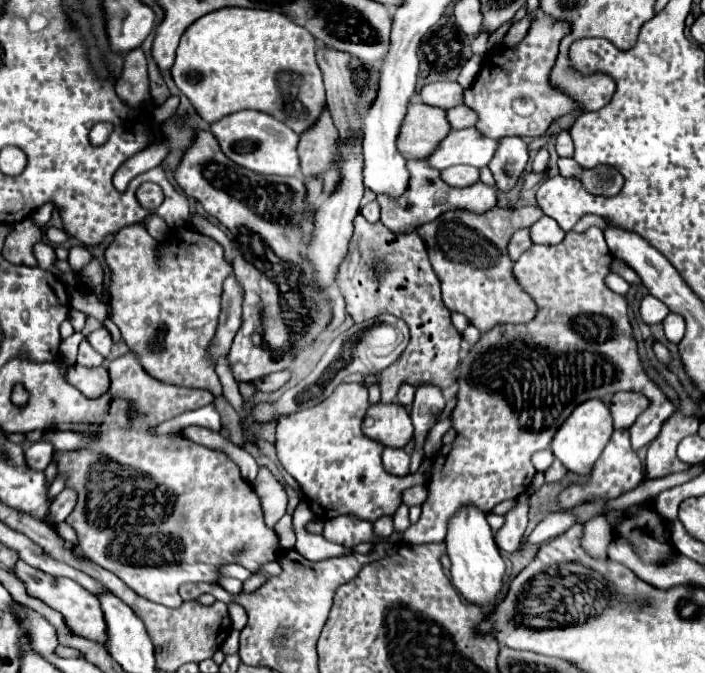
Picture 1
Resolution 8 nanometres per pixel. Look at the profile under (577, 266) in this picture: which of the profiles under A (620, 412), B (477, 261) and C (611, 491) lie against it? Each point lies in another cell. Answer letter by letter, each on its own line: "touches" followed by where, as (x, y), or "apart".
A: touches (639, 392)
B: touches (527, 294)
C: touches (631, 443)

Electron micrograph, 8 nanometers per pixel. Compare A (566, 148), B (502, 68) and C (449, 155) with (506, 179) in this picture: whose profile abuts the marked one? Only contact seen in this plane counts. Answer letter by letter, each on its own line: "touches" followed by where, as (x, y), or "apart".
A: apart
B: touches (512, 136)
C: touches (494, 152)

